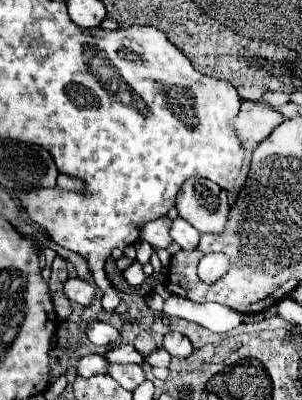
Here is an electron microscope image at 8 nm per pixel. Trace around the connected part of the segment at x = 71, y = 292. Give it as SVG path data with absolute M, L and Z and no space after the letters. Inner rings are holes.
M68 279L64 283L64 293L70 301L80 303L80 305L90 305L90 301L94 299L94 287L88 281L82 279Z

